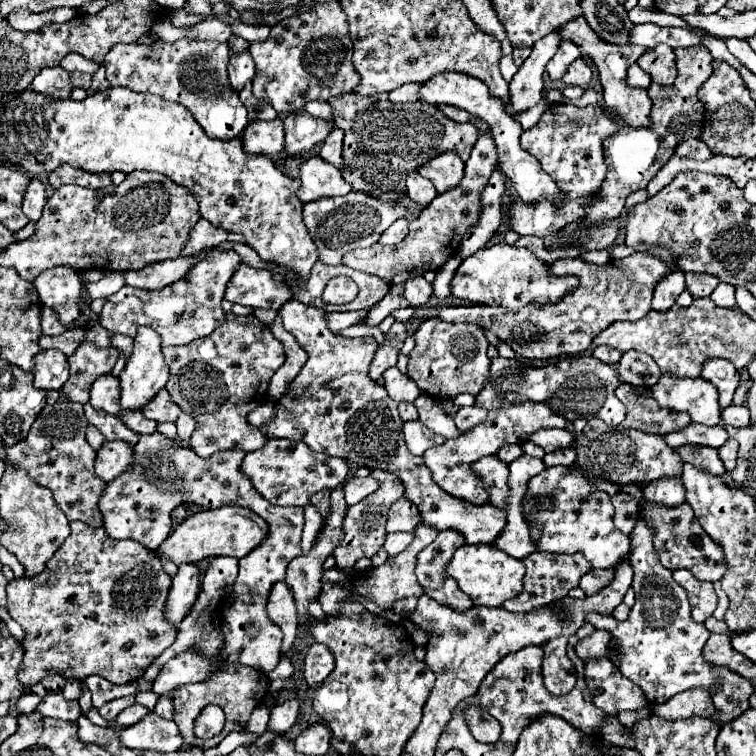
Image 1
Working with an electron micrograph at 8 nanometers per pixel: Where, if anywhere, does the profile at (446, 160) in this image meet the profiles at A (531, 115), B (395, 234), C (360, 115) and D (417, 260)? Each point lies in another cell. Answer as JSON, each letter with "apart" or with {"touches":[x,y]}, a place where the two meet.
{"A":"apart","B":"apart","C":{"touches":[440,154]},"D":{"touches":[458,184]}}

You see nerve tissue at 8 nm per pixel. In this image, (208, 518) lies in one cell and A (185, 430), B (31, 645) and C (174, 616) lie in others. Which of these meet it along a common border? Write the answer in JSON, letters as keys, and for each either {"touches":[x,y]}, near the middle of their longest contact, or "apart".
{"A":"apart","B":{"touches":[157,555]},"C":{"touches":[186,563]}}

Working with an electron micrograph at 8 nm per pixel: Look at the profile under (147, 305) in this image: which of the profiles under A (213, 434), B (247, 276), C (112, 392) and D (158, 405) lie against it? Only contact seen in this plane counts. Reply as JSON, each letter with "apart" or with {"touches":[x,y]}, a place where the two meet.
{"A":{"touches":[197,338]},"B":{"touches":[229,279]},"C":"apart","D":"apart"}

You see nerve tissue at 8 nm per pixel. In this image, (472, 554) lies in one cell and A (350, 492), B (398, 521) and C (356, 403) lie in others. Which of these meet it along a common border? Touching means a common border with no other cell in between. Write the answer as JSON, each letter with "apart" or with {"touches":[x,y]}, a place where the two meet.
{"A":"apart","B":"apart","C":{"touches":[478,543]}}

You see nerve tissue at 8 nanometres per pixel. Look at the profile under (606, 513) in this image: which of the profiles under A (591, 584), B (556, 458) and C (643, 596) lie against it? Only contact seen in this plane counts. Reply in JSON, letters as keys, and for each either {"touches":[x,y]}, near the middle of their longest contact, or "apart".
{"A":{"touches":[603,568]},"B":{"touches":[559,465]},"C":{"touches":[629,546]}}

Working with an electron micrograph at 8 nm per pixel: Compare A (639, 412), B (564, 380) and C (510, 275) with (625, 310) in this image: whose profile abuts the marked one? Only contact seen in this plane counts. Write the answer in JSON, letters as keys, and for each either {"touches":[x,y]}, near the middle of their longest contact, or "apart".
{"A":"apart","B":{"touches":[572,354]},"C":{"touches":[536,303]}}

